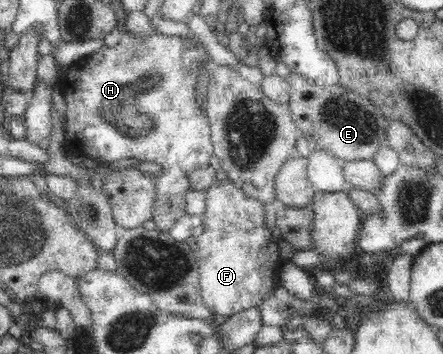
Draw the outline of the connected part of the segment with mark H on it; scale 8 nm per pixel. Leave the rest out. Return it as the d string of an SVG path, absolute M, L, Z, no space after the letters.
M124 32L122 40L114 47L102 47L59 76L56 87L61 90L67 104L64 122L65 142L63 147L73 156L84 158L89 163L106 165L135 158L141 162L161 165L161 177L156 184L156 202L151 219L156 228L167 232L185 216L185 195L191 189L188 174L198 168L209 167L214 153L211 126L207 116L198 110L194 86L200 66L206 58L204 46L190 46L184 40L164 38L152 34L146 40L132 38Z

